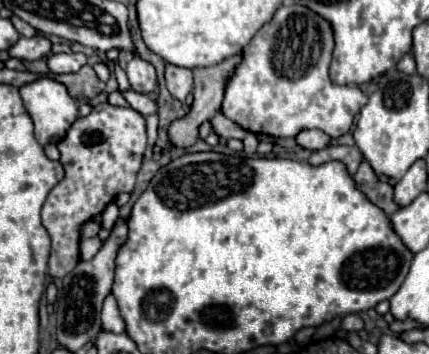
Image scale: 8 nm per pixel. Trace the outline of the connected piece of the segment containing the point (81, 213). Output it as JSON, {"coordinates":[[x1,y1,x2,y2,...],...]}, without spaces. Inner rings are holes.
{"coordinates":[[98,104,88,116,78,118,74,122,74,128,70,126,58,144,64,178,52,188,42,208,42,224,52,240,48,260,48,274,52,278,64,278,80,262,80,226,98,216,118,192,134,190,144,148,146,118,130,106,118,108,110,104]]}

